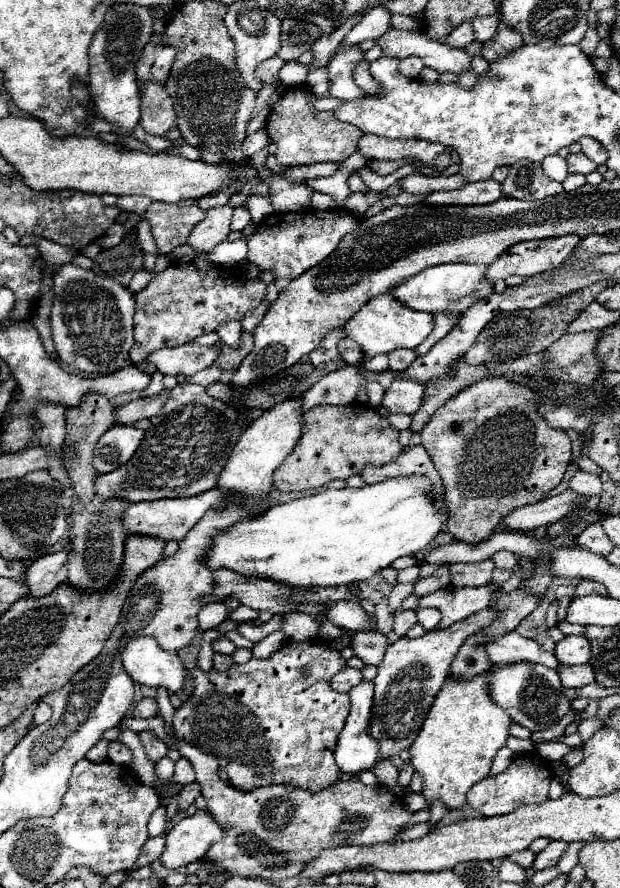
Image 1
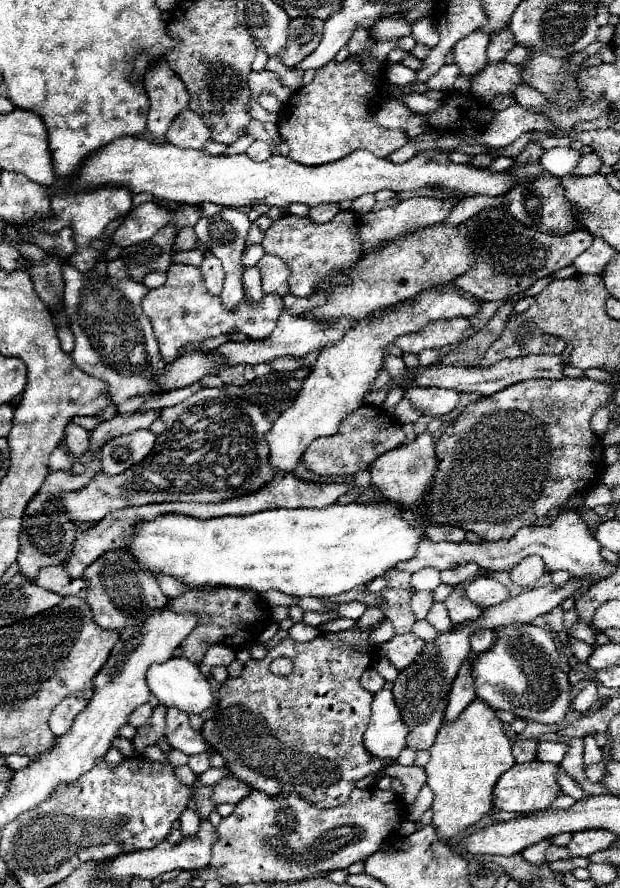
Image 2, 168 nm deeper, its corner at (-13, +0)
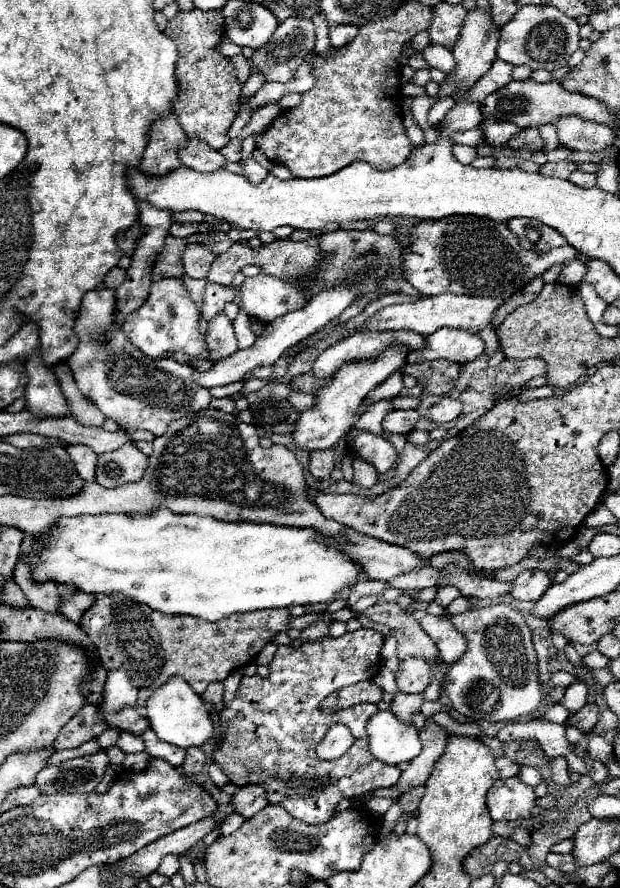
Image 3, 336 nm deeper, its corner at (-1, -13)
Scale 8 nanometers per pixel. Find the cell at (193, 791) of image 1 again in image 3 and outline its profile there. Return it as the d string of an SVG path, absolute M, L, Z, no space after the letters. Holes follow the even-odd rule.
M247 785L247 787L241 787L233 797L231 797L231 805L235 807L235 813L239 813L241 817L249 819L253 817L255 813L259 813L267 803L265 799L265 791L261 787L255 787L255 785Z

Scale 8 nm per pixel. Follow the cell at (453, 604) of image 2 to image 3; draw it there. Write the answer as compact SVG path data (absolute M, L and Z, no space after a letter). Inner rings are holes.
M491 605L483 609L471 609L467 613L451 615L445 611L441 617L447 617L457 631L463 633L467 639L467 653L463 659L457 663L449 665L447 671L447 683L445 691L453 703L453 709L459 711L465 717L471 717L475 721L485 719L485 721L515 721L519 717L527 717L535 713L537 709L543 707L547 697L543 695L543 685L539 679L539 669L537 669L537 653L533 649L531 641L531 631L519 611L515 611L509 605Z

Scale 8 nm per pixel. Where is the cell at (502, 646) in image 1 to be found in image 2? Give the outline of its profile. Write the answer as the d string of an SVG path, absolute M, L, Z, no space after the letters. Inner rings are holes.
M481 628L475 634L471 634L471 650L475 654L489 650L493 646L493 642L495 642L495 632L489 628Z

